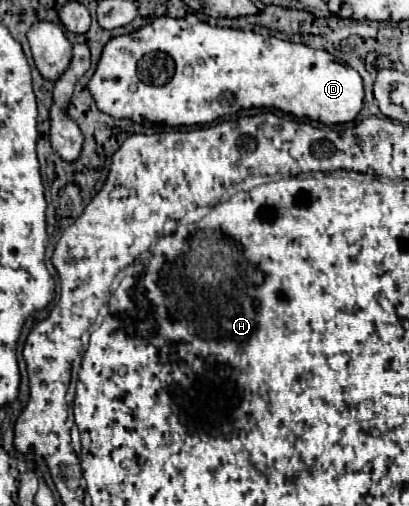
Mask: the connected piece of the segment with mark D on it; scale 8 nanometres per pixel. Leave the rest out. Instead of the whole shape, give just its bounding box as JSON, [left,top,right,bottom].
[89,18,363,128]

